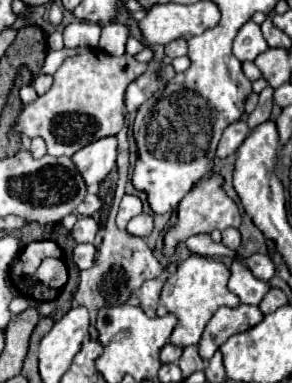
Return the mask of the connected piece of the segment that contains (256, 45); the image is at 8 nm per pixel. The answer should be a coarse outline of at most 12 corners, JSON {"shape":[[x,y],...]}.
{"shape":[[247,21],[233,41],[239,61],[253,61],[267,47],[261,27]]}

